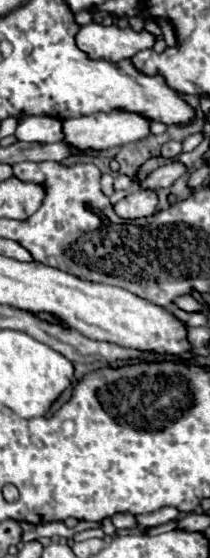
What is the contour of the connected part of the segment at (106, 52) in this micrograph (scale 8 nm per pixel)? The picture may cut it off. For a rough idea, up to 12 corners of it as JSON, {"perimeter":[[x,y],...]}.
{"perimeter":[[87,24],[77,46],[119,62],[153,48],[155,36],[131,26]]}

